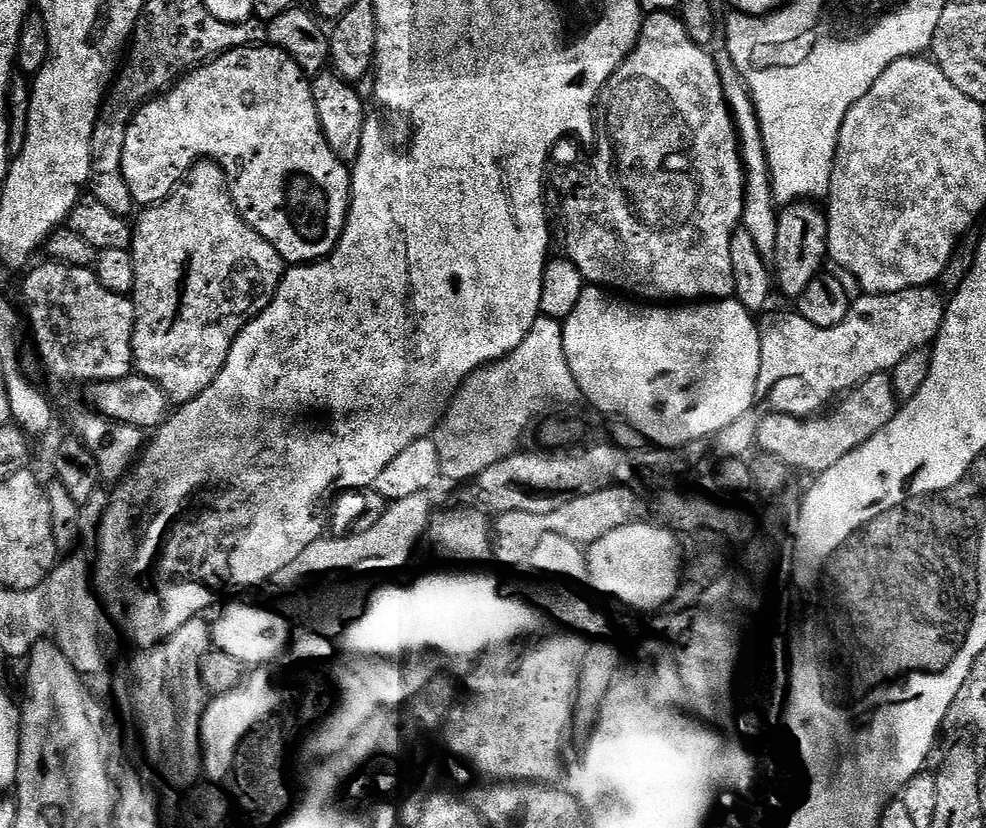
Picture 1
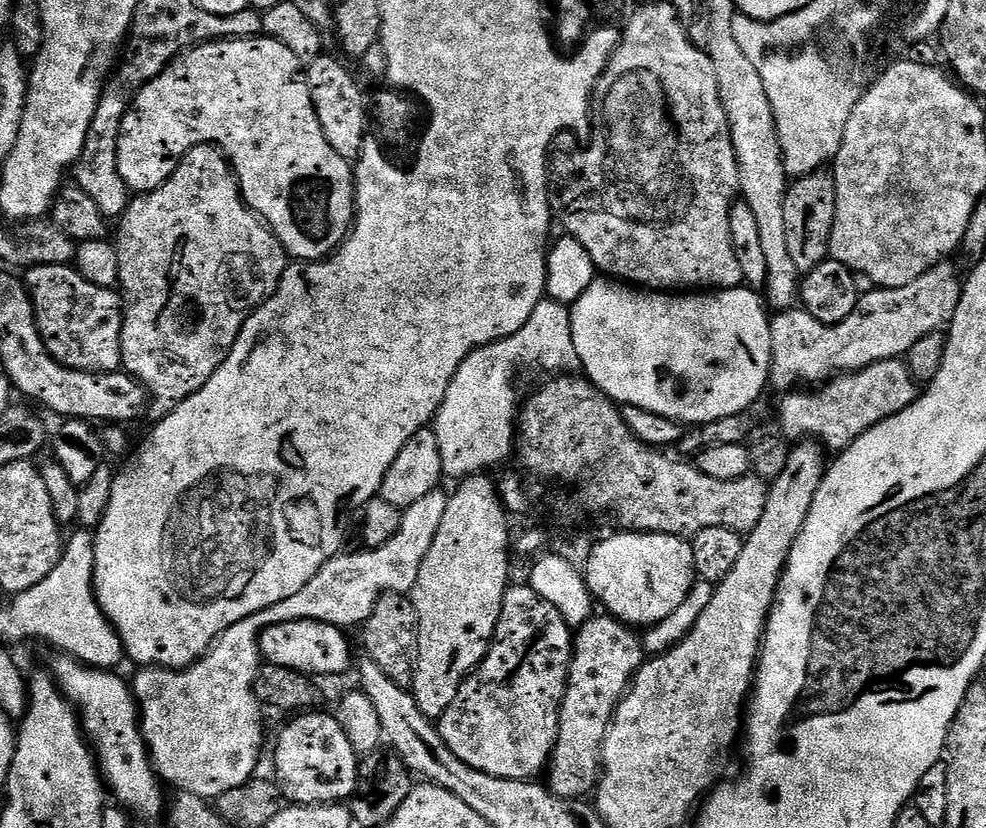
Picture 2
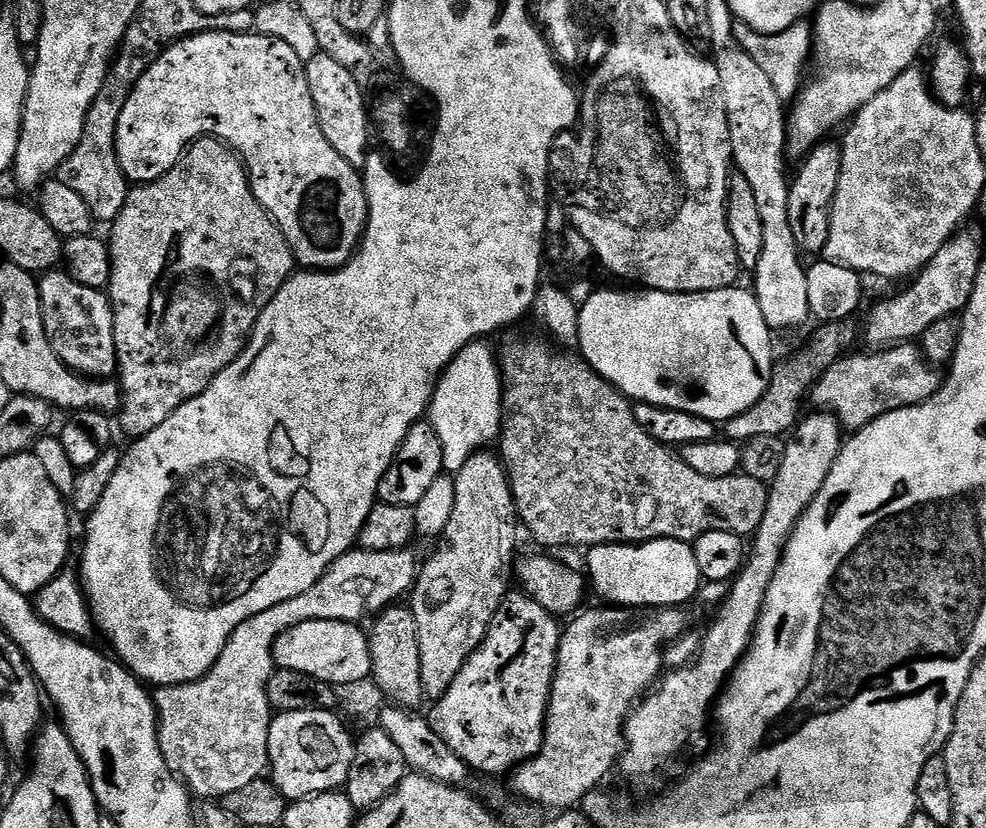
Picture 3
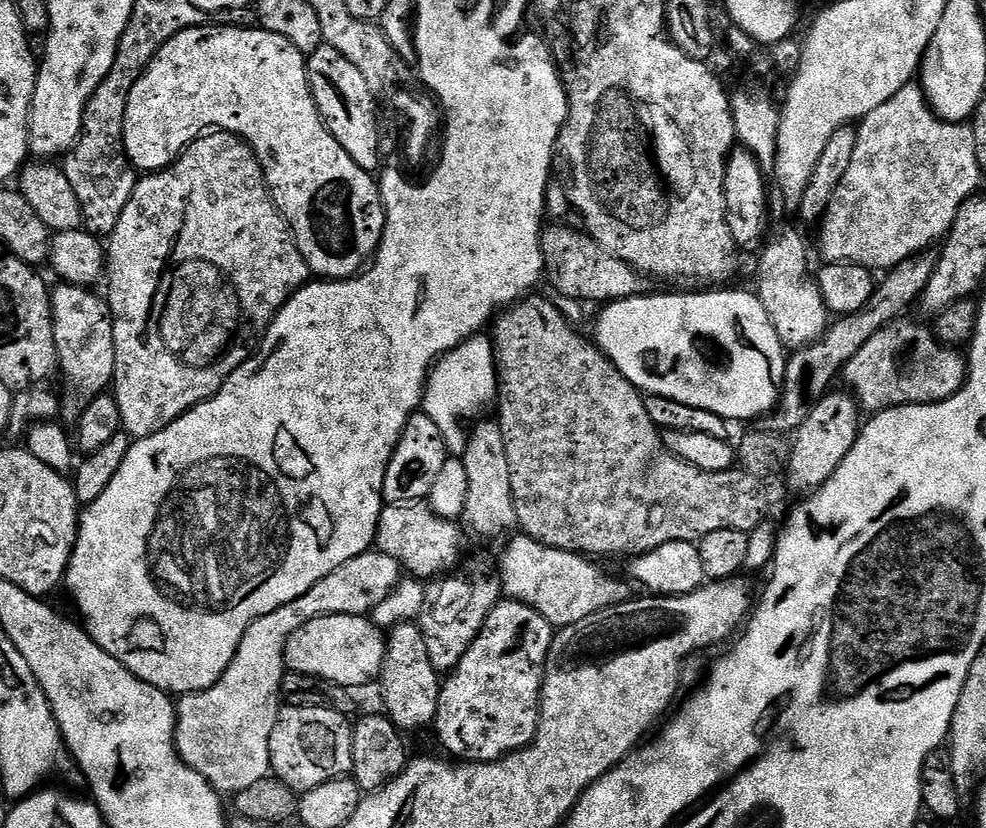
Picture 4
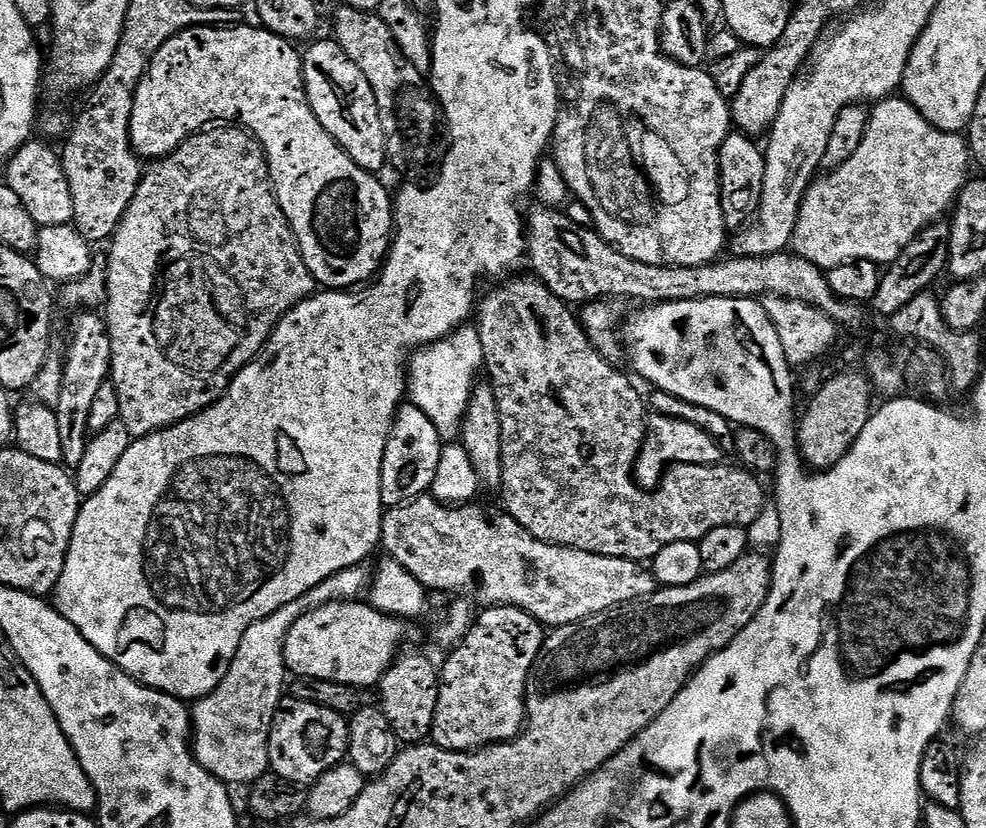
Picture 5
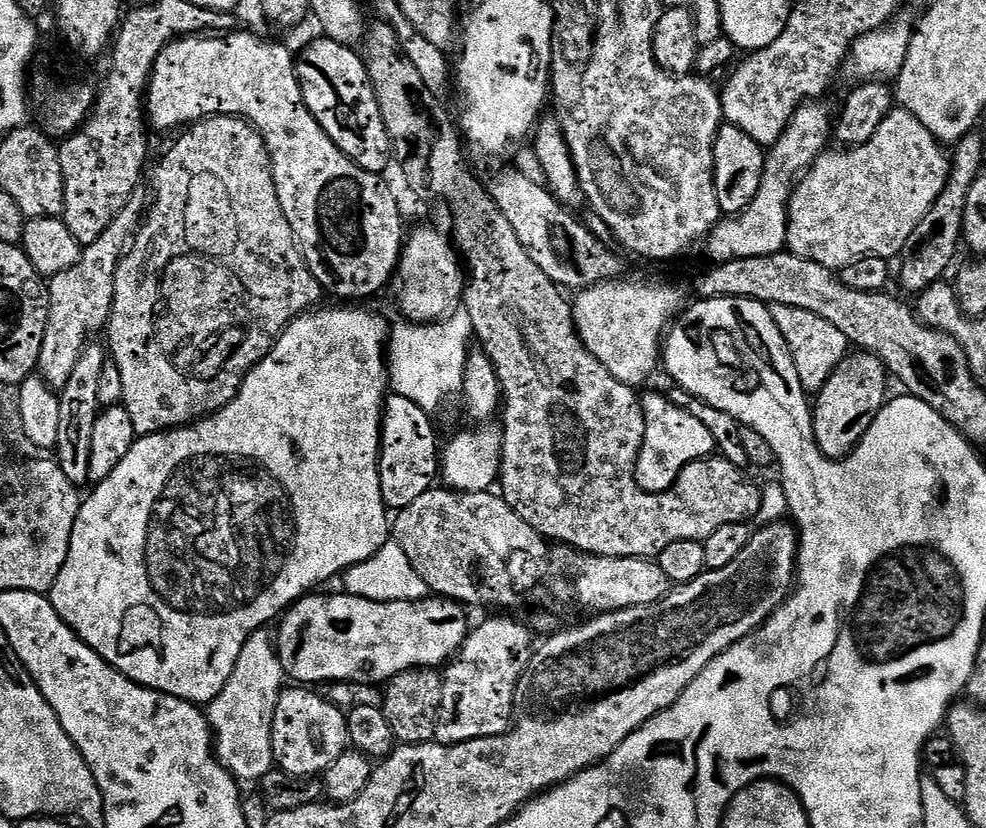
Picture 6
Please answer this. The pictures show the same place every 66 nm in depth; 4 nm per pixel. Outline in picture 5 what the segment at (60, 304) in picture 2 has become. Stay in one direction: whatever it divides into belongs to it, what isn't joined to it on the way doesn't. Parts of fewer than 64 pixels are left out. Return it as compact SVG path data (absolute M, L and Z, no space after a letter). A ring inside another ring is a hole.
M80 310L73 316L76 317L68 328L68 352L63 353L62 395L55 409L62 438L62 464L68 470L75 470L82 458L86 458L90 439L90 409L99 388L109 383L112 371L112 347L108 337L107 319L96 310Z

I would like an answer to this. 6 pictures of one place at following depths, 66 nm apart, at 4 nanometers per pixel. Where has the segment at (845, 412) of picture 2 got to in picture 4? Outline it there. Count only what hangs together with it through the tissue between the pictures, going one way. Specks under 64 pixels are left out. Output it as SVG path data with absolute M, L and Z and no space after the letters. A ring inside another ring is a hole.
M901 318L880 328L846 362L842 373L847 391L855 397L865 413L875 414L891 408L911 404L937 404L949 400L968 377L968 366L963 351L945 346L936 338L935 331L916 320Z

